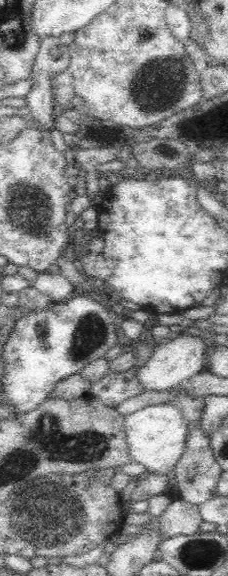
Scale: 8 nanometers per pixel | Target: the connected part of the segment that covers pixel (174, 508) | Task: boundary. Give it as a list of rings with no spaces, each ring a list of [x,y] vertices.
[[[174,497],[166,512],[160,516],[160,529],[165,537],[192,536],[200,531],[203,518],[198,505]]]

